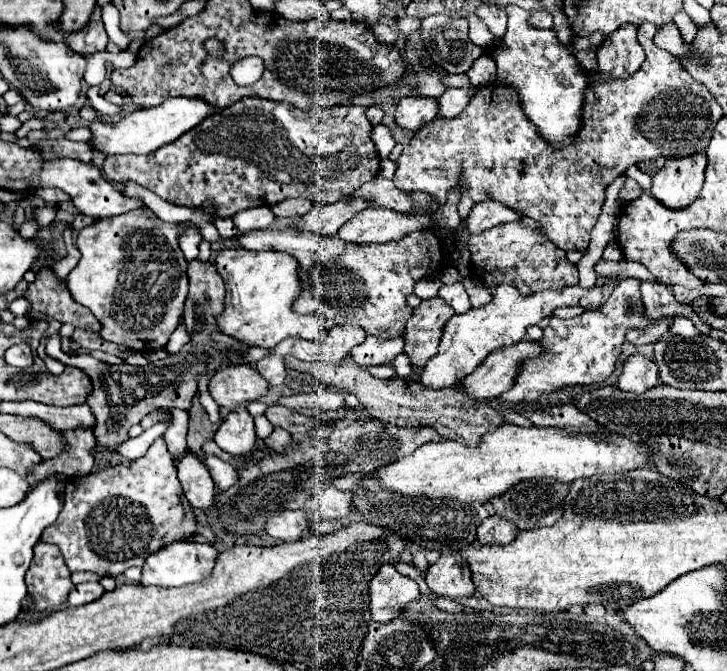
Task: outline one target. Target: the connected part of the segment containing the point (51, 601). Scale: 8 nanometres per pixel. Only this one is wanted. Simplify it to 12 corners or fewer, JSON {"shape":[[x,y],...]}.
{"shape":[[38,543],[26,573],[34,609],[66,603],[74,587],[56,545]]}

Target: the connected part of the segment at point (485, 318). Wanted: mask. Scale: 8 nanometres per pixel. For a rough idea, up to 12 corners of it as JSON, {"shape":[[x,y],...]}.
{"shape":[[600,287],[522,297],[454,315],[424,365],[426,389],[462,381],[492,351],[520,343],[558,307],[598,309]]}

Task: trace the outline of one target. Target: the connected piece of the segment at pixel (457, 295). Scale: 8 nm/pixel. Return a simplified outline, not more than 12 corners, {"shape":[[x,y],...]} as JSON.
{"shape":[[462,283],[442,285],[442,297],[456,313],[472,307]]}

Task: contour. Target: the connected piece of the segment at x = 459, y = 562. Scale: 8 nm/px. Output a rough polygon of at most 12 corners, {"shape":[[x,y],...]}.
{"shape":[[440,555],[426,583],[442,597],[476,593],[462,555]]}

